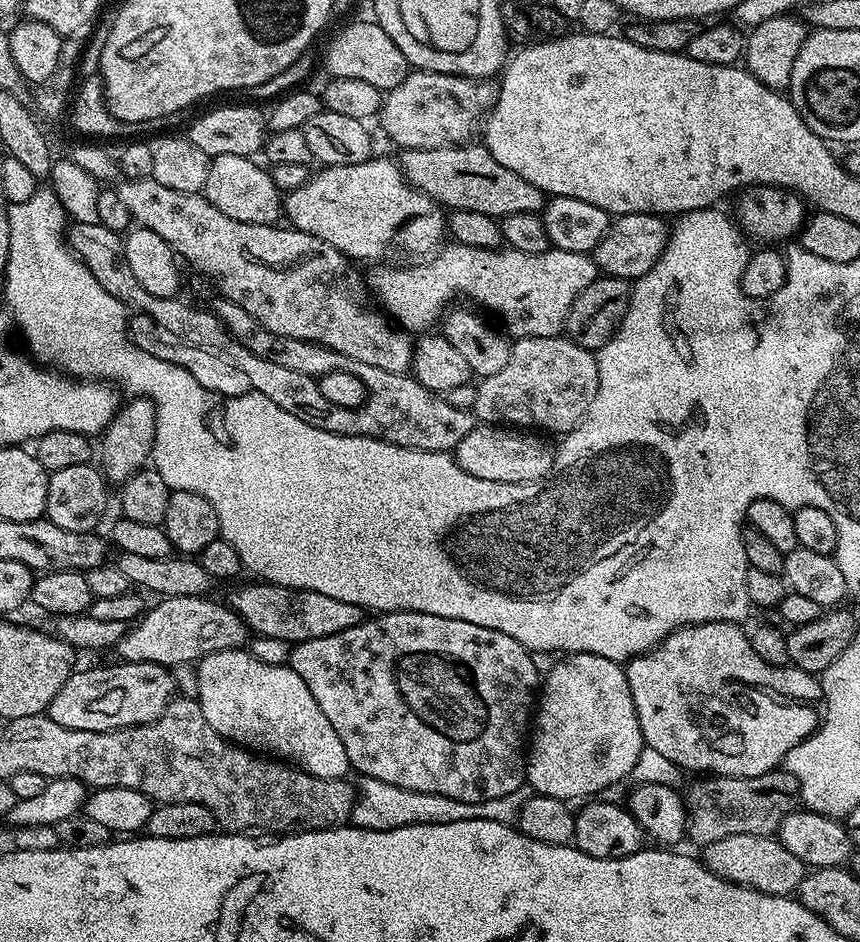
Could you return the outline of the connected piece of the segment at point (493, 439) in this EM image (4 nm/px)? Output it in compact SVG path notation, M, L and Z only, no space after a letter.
M477 423L476 427L458 442L454 450L457 468L466 476L482 478L489 484L535 484L549 475L557 463L558 456L544 440L543 435L532 430L517 430L511 426Z

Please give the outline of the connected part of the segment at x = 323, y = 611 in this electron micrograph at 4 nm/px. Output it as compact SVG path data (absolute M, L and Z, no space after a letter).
M255 582L236 588L226 598L226 604L244 620L249 633L266 638L282 638L290 645L310 642L310 638L326 638L326 634L338 634L358 626L366 618L365 609L354 602L342 602L318 594L318 590L287 588L281 584Z

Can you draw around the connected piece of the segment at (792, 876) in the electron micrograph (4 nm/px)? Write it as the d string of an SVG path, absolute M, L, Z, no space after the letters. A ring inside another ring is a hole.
M734 833L720 841L704 846L702 854L704 854L704 856L702 855L702 863L718 878L741 884L743 888L753 888L759 892L765 892L771 896L792 896L799 889L802 878L806 874L806 865L798 858L794 858L794 854L790 854L790 850L786 850L786 846L782 846L779 839L772 836Z

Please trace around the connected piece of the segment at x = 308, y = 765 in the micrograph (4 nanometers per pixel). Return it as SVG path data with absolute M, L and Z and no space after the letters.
M232 648L212 653L195 665L196 693L194 699L202 710L206 722L222 734L222 738L239 744L257 754L267 754L281 762L287 762L304 772L314 774L318 778L343 780L350 772L346 758L346 750L338 734L334 734L334 726L330 726L326 714L322 714L322 706L314 702L314 694L298 678L291 666L270 666L266 662L258 662L251 651Z

